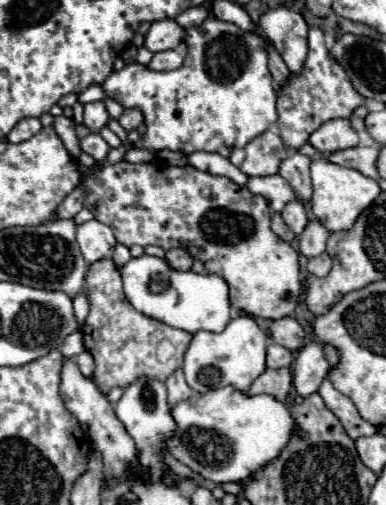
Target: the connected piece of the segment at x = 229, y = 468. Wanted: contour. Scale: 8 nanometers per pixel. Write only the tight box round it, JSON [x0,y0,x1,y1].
[167,385,295,485]

